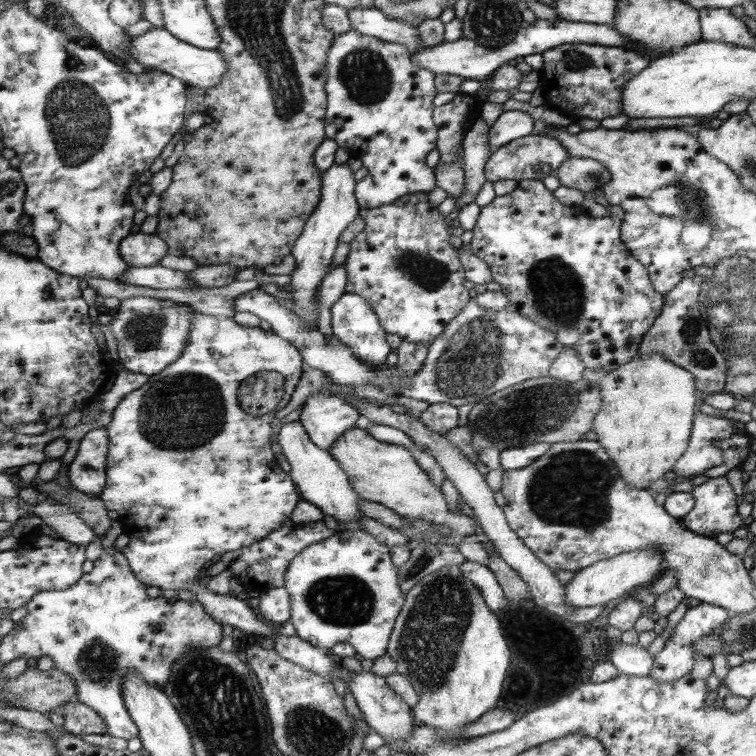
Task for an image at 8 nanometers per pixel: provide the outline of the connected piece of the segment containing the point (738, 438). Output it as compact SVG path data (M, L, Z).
M732 433L730 438L721 440L719 447L723 452L723 463L720 466L713 466L705 470L701 475L708 476L710 479L718 479L726 476L732 468L739 467L749 455L750 436L743 433Z

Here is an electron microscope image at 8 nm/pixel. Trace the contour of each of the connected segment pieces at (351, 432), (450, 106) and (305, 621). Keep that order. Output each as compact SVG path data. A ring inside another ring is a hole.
M353 426L329 448L329 453L341 464L350 484L361 498L377 502L409 519L432 521L453 528L457 537L475 534L474 521L466 515L452 513L440 488L433 484L429 473L418 466L404 445L378 440L368 429Z
M456 94L452 101L434 107L435 123L438 124L439 164L452 163L463 155L465 136L481 116L484 100L477 94Z
M364 528L339 530L330 538L306 547L289 564L283 587L290 597L290 622L300 639L322 650L332 649L335 644L347 643L356 649L356 655L372 661L386 655L388 636L392 635L398 614L401 614L400 608L403 608L402 589L391 550L364 531Z

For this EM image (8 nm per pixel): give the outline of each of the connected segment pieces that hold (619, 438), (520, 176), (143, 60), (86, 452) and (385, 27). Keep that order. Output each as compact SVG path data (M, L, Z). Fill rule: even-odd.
M637 354L628 364L610 371L598 382L602 392L603 405L600 414L594 420L594 432L598 435L598 442L605 447L613 463L621 472L626 484L638 490L662 478L666 472L672 470L677 460L689 448L690 428L696 414L696 378L685 368L680 368L666 360L664 356L652 354Z
M539 133L536 136L532 134L494 150L484 165L484 174L486 174L486 180L492 183L502 179L518 182L533 179L543 181L546 176L556 175L556 171L568 158L570 158L568 151L556 138L545 133Z
M153 26L140 36L131 36L127 46L127 56L136 60L145 68L170 73L186 84L195 86L200 92L216 86L227 73L229 62L219 50L206 50L171 35L165 28Z
M106 426L93 428L84 436L67 468L70 484L76 490L92 498L103 494L108 483L108 450Z
M360 6L349 10L352 29L408 49L428 48L411 22L390 18L376 7Z

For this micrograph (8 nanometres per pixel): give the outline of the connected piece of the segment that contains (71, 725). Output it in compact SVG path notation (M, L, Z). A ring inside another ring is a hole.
M76 700L65 704L61 708L60 714L64 717L62 727L74 735L104 734L107 730L100 714L83 702Z

